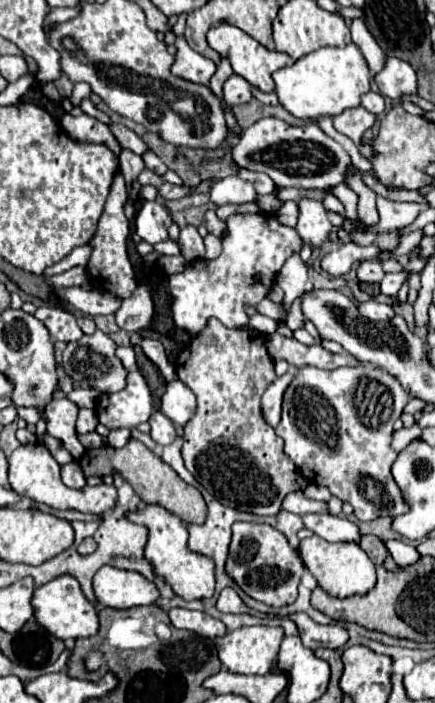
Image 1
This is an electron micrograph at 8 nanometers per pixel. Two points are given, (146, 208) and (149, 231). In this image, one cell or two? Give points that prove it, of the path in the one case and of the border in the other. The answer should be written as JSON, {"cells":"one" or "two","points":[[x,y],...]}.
{"cells":"one","points":[[147,220]]}

